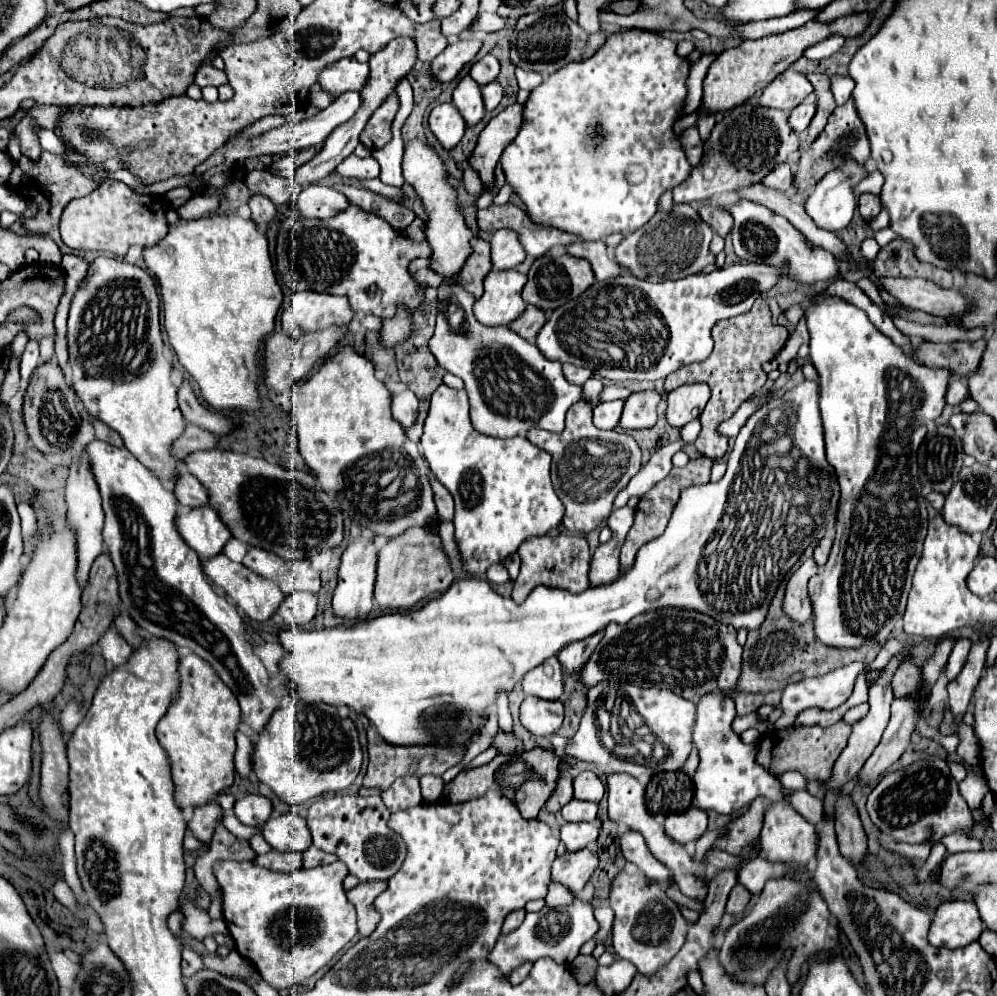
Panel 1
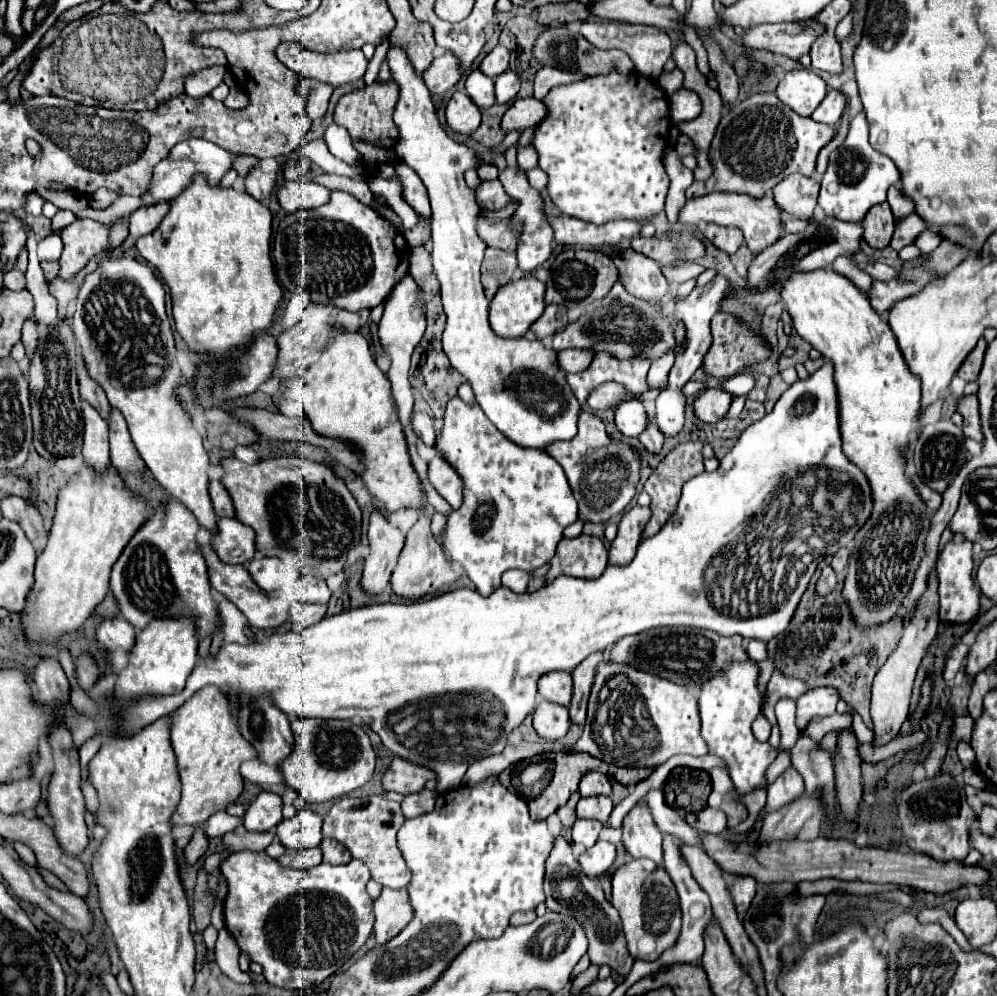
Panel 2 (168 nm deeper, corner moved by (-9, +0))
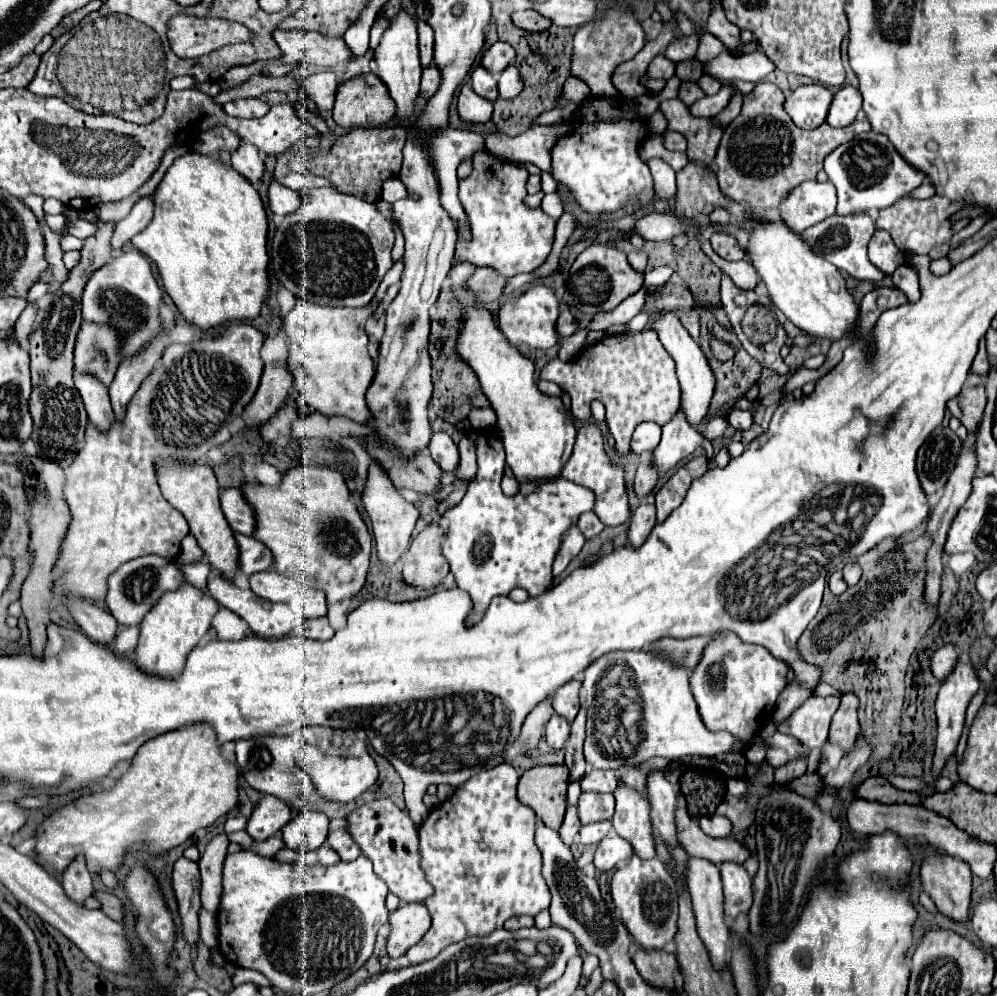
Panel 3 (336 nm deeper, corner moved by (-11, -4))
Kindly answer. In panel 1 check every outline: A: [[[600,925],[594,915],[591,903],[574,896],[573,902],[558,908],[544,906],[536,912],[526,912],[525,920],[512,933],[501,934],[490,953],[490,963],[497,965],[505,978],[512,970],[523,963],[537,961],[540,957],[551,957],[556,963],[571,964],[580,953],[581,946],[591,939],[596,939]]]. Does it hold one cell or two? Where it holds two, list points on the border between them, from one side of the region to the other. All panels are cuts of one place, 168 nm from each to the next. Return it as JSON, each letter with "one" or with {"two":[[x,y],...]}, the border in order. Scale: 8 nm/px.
{"A":"one"}

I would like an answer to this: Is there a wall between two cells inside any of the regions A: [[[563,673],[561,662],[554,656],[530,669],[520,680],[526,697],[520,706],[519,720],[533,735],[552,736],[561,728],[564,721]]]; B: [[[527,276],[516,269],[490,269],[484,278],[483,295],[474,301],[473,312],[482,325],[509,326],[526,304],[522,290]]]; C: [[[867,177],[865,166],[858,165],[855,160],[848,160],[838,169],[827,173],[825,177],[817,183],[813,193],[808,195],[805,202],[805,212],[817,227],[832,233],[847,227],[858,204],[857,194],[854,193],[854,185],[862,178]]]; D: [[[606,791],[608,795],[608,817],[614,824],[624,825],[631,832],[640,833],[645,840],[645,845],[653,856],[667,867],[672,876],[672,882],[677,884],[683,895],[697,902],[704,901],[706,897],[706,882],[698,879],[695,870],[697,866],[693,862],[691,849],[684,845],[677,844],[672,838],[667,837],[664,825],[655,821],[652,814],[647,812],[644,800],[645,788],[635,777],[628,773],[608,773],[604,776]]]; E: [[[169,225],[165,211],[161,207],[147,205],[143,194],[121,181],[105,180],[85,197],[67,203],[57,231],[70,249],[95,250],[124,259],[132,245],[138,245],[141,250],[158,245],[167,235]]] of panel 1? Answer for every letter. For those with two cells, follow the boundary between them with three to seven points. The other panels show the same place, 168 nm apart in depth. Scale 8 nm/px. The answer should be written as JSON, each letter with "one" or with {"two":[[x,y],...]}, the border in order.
{"A":{"two":[[526,696],[530,694],[546,699],[562,700]]},"B":"one","C":"one","D":"one","E":"one"}

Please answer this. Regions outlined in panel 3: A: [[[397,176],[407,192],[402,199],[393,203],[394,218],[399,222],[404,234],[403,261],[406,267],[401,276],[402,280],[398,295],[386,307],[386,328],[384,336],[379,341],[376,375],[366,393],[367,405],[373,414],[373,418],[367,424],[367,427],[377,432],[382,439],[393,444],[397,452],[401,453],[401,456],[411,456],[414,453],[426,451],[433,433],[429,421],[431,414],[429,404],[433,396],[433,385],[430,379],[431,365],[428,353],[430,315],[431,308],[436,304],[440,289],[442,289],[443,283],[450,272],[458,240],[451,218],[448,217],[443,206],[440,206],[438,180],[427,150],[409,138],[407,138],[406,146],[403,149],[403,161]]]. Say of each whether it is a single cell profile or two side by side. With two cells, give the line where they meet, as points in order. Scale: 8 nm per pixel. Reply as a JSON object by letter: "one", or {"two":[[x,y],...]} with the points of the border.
{"A":"one"}

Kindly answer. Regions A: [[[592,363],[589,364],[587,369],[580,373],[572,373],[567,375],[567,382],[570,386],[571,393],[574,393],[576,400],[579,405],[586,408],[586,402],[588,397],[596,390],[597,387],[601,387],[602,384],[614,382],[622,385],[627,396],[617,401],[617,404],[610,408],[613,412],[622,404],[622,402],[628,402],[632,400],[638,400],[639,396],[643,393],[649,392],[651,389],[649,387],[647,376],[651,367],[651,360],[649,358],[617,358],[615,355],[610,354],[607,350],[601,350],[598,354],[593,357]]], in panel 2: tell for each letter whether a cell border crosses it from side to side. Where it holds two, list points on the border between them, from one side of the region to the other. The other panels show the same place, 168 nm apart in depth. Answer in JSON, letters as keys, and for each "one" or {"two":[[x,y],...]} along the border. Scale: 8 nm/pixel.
{"A":"one"}

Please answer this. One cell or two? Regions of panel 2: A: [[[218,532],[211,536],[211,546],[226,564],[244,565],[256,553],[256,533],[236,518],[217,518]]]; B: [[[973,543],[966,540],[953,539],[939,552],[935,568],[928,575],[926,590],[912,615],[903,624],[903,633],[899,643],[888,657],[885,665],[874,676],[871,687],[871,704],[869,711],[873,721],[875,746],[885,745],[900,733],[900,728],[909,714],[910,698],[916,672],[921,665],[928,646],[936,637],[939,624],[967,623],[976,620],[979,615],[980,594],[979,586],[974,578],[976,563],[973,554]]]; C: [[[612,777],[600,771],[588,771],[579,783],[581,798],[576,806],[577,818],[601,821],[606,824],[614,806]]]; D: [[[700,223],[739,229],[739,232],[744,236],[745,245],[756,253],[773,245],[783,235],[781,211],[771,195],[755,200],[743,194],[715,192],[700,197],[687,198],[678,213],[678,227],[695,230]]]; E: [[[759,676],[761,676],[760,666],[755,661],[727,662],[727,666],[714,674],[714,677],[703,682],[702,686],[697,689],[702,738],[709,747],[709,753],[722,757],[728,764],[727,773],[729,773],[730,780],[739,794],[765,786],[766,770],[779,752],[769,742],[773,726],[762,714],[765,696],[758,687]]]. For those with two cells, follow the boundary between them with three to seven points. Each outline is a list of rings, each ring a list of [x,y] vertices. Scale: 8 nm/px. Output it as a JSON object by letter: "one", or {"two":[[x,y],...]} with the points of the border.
{"A":"one","B":{"two":[[936,568],[938,579],[938,617],[942,622]]},"C":{"two":[[611,796],[596,794],[581,797]]},"D":"one","E":{"two":[[761,712],[751,724],[751,729],[753,735],[758,740],[768,742]]}}

